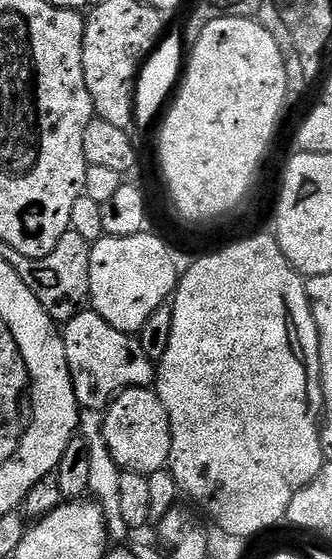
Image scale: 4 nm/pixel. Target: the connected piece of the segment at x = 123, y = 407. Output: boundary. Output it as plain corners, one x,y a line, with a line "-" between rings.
154,389
127,390
116,396
104,415
105,444
121,471
129,474
156,474
171,460
169,412

